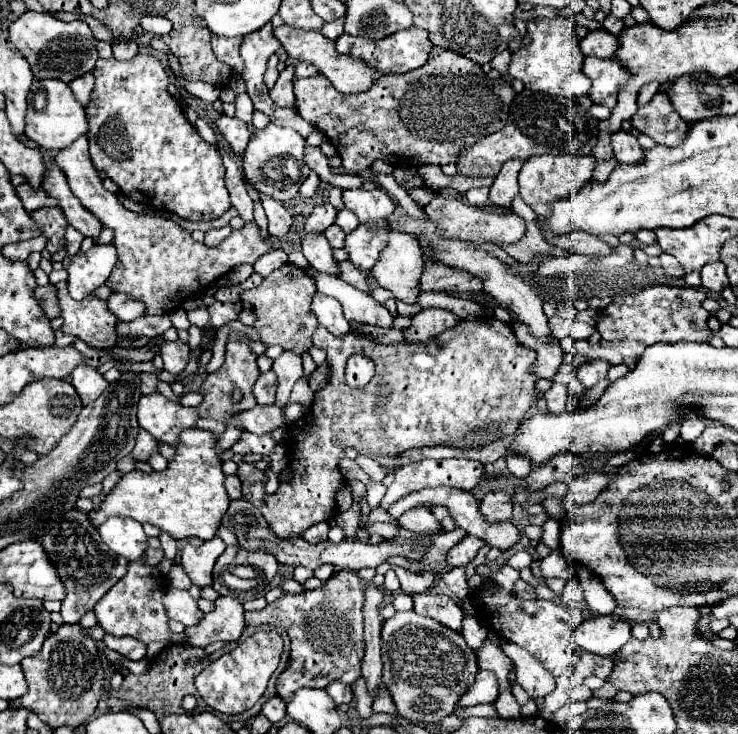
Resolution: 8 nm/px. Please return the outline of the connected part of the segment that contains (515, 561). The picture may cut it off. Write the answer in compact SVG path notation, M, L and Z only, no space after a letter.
M516 551L510 559L508 559L508 565L514 567L514 569L524 569L524 567L530 567L532 563L532 555L528 551Z

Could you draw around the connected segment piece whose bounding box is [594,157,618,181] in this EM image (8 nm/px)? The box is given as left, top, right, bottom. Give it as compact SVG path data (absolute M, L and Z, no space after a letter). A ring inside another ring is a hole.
M614 157L600 161L600 163L596 165L596 169L594 169L594 179L598 179L598 181L604 179L604 181L606 181L606 175L610 175L610 171L612 171L616 165L618 165L618 163L616 163Z

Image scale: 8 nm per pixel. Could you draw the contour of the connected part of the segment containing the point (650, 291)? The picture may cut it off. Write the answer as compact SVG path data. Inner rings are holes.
M654 285L642 289L634 295L616 295L612 303L600 313L596 323L598 333L602 335L600 345L618 349L623 356L623 363L630 369L635 366L632 361L639 359L648 345L658 341L678 343L678 341L708 341L708 317L710 313L702 307L706 293L692 287L668 287Z

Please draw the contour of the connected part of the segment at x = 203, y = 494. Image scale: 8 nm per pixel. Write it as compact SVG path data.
M198 427L186 429L180 433L180 445L176 447L176 457L168 463L168 469L162 473L140 473L132 471L124 475L118 485L106 495L100 511L88 513L92 525L102 525L112 515L122 515L122 491L124 483L132 481L130 487L126 487L126 515L124 517L136 517L140 523L152 523L160 527L162 531L170 533L174 539L190 539L198 537L202 541L208 541L216 537L220 521L224 511L228 509L228 493L224 487L226 475L222 473L222 459L218 455L218 435L212 431L204 431Z

